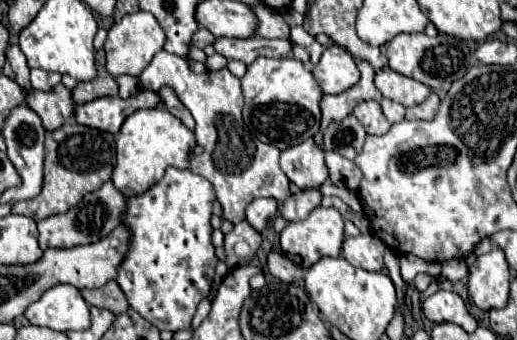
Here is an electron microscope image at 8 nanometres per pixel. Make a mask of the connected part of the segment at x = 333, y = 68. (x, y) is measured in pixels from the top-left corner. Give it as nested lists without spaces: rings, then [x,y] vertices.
[[[331,44],[315,64],[313,76],[325,94],[341,94],[357,84],[359,70],[353,56],[345,48]]]

